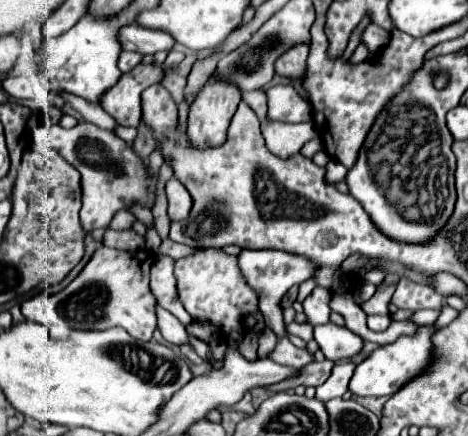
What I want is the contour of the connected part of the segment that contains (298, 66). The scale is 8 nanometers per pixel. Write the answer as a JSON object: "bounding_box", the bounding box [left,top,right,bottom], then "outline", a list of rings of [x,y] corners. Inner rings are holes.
{"bounding_box":[275,45,309,83],"outline":[[[297,45],[297,47],[289,49],[275,63],[277,75],[303,83],[303,77],[305,77],[305,71],[307,71],[307,53],[309,53],[309,45]]]}

